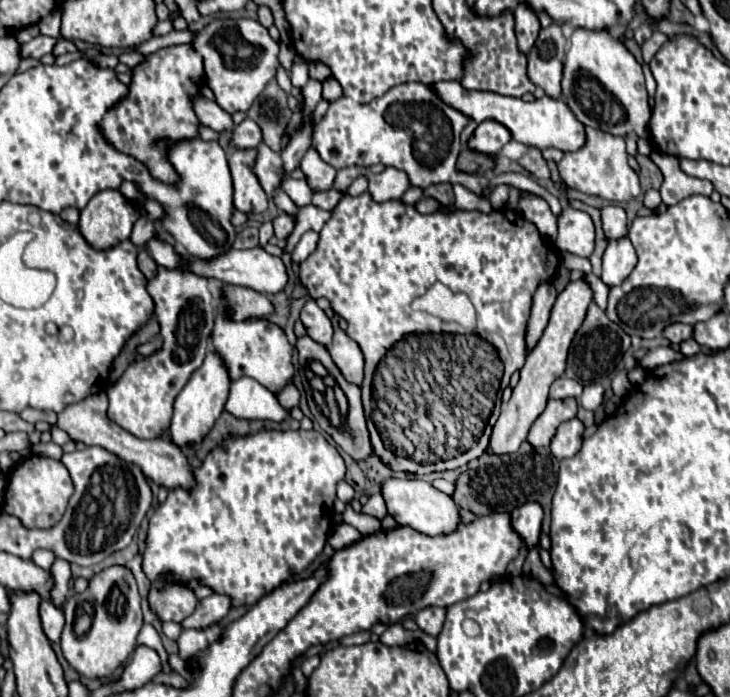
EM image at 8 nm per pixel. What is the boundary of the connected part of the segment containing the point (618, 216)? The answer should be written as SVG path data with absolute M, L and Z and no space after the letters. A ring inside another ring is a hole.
M618 206L604 208L602 222L604 222L604 234L608 240L618 240L628 236L628 218L624 208L618 208Z

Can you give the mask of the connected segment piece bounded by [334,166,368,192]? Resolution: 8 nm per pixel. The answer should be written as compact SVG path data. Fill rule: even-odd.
M352 166L352 168L338 170L336 180L334 180L334 188L338 188L338 190L344 192L358 176L368 176L368 170L366 168L360 168L360 166Z

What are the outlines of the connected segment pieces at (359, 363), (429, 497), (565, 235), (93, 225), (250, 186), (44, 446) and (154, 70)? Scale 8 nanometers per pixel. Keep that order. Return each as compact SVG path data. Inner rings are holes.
M337 313L331 318L334 328L334 340L330 344L330 356L334 358L334 364L342 370L342 376L356 386L362 386L362 378L364 378L364 358L362 352L358 348L358 344L346 336L338 325L340 316Z
M390 478L382 484L382 496L386 500L388 514L394 516L398 524L410 526L410 528L414 528L426 536L452 534L460 524L460 508L454 506L454 500L424 480Z
M564 206L558 218L558 238L556 246L560 250L572 252L576 256L588 258L594 252L594 222L586 212Z
M102 190L80 210L78 230L96 250L110 250L130 238L136 208L118 190Z
M234 150L228 158L234 180L234 206L246 214L258 214L268 208L268 196L254 174L256 150Z
M53 442L39 443L34 445L32 447L32 451L34 454L38 454L38 456L55 458L58 461L60 461L62 457L61 447Z
M178 44L162 48L144 56L144 62L132 68L132 82L126 98L102 114L98 128L106 142L132 158L138 158L154 178L160 182L178 182L174 166L166 162L166 146L170 146L170 142L198 138L200 122L194 114L194 94L200 94L202 84L206 84L206 74L202 74L202 58L198 58L194 46Z

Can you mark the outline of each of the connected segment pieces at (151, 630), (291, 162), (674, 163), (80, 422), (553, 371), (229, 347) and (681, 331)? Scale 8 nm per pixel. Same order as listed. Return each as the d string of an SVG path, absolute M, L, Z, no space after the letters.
M144 623L138 636L137 636L138 645L146 645L150 648L153 648L159 654L162 661L162 671L169 673L171 668L168 664L168 653L163 647L161 638L155 628L147 623Z
M310 118L310 122L306 122L306 126L302 126L302 130L298 130L298 134L294 134L294 138L290 138L286 148L282 150L286 174L290 174L294 168L298 168L302 156L308 152L310 144L312 144L312 134L314 134L312 130L314 130L314 122Z
M652 150L650 160L662 170L664 182L660 186L660 194L662 194L662 200L666 206L674 206L692 194L704 194L704 196L712 194L712 190L714 190L712 182L694 178L694 176L688 176L686 172L682 172L678 158L674 158L670 154L658 154L656 150Z
M104 392L94 394L78 404L66 406L64 412L58 414L58 426L62 430L68 432L68 436L74 442L84 442L86 446L100 446L106 448L108 452L112 452L114 456L122 458L124 462L136 464L142 474L146 474L148 480L152 480L156 486L164 486L166 490L192 490L196 486L196 478L194 478L194 470L190 466L190 462L186 462L186 458L182 458L182 450L172 444L166 442L166 438L154 438L154 440L142 440L132 436L130 432L122 430L116 422L108 420L106 416L106 408L108 408L108 398Z
M574 278L566 286L566 290L558 294L556 304L554 304L552 314L550 314L550 322L548 322L546 330L544 330L540 342L536 344L536 348L528 354L526 364L520 370L520 382L512 390L512 398L508 402L508 406L500 412L500 416L498 416L494 428L492 428L490 444L486 448L488 454L512 454L526 440L526 434L528 434L530 426L534 424L534 420L546 408L550 384L564 374L570 342L572 342L576 330L580 328L584 316L586 316L586 308L590 304L590 300L592 300L592 290L590 290L590 286L582 278Z
M218 288L218 312L212 332L212 344L214 352L222 358L230 374L230 380L250 376L254 380L260 380L260 384L268 388L272 394L278 394L290 384L294 376L294 364L292 364L294 346L288 342L286 332L278 324L272 324L268 320L234 322L230 318L230 304L226 302L226 294L222 294L222 288Z
M670 324L666 330L664 330L664 336L672 342L672 344L680 344L688 338L692 338L694 334L694 328L688 326L688 324Z

